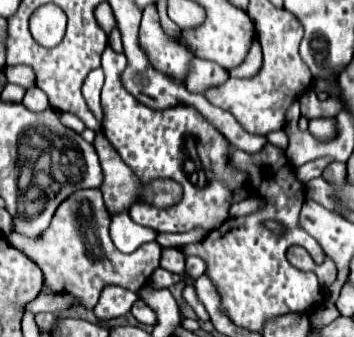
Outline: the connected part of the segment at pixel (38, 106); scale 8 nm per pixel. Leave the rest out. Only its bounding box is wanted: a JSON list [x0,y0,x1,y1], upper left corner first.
[22,86,50,112]

